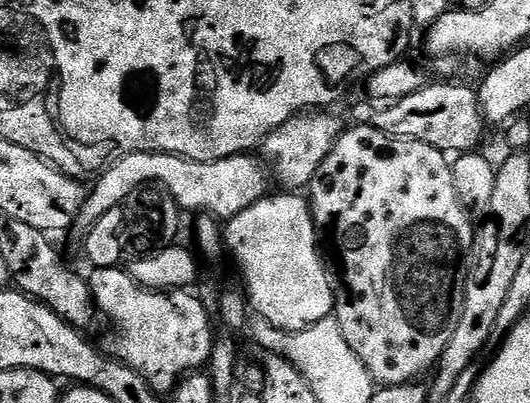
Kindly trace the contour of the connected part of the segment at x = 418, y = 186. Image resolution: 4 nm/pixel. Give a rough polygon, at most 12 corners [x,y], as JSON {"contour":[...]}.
{"contour":[[352,126],[312,221],[377,385],[433,366],[474,224],[434,146]]}

